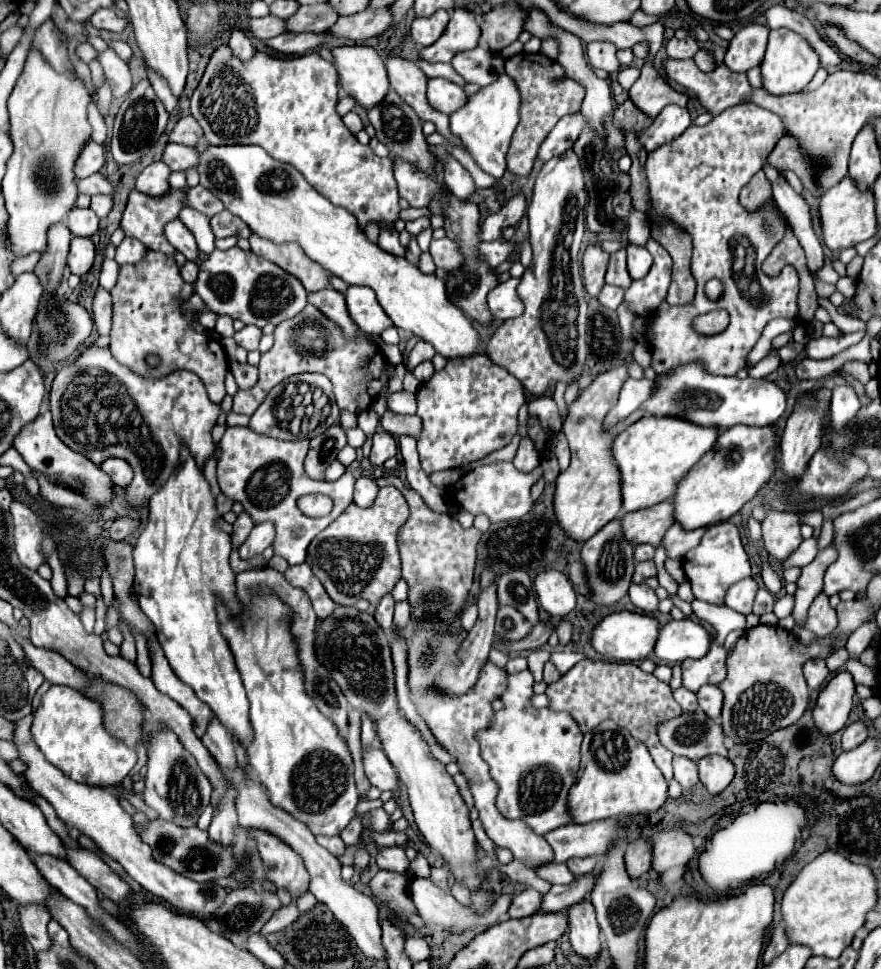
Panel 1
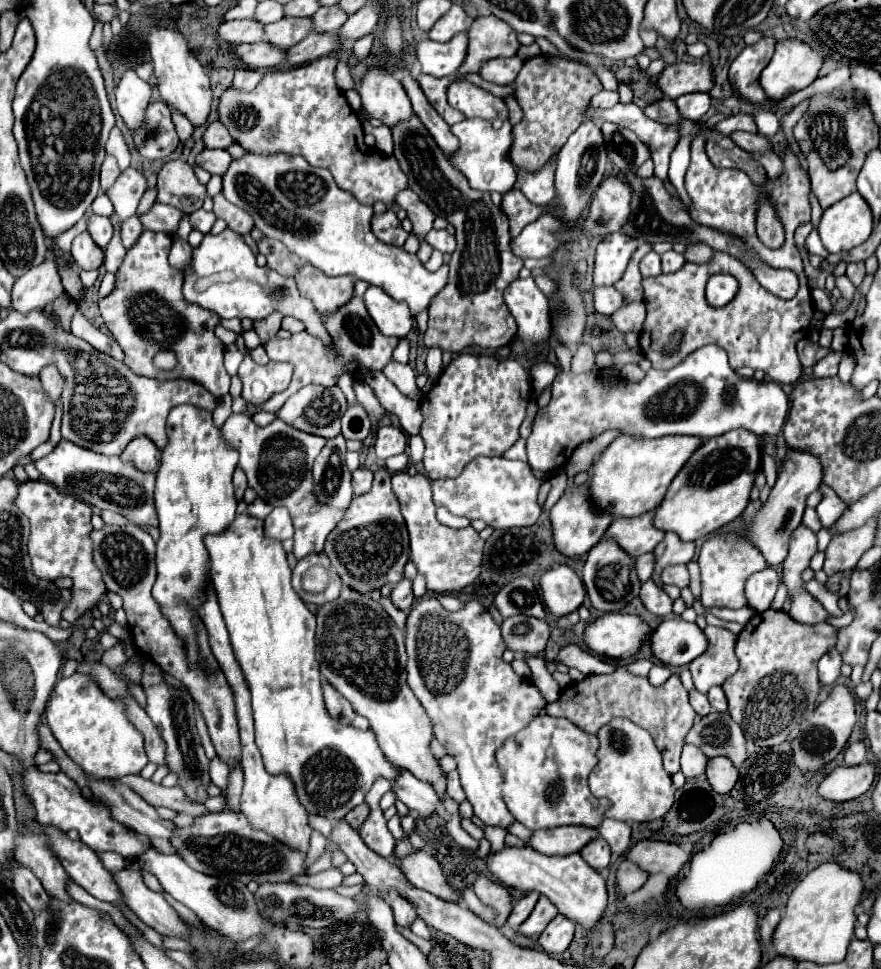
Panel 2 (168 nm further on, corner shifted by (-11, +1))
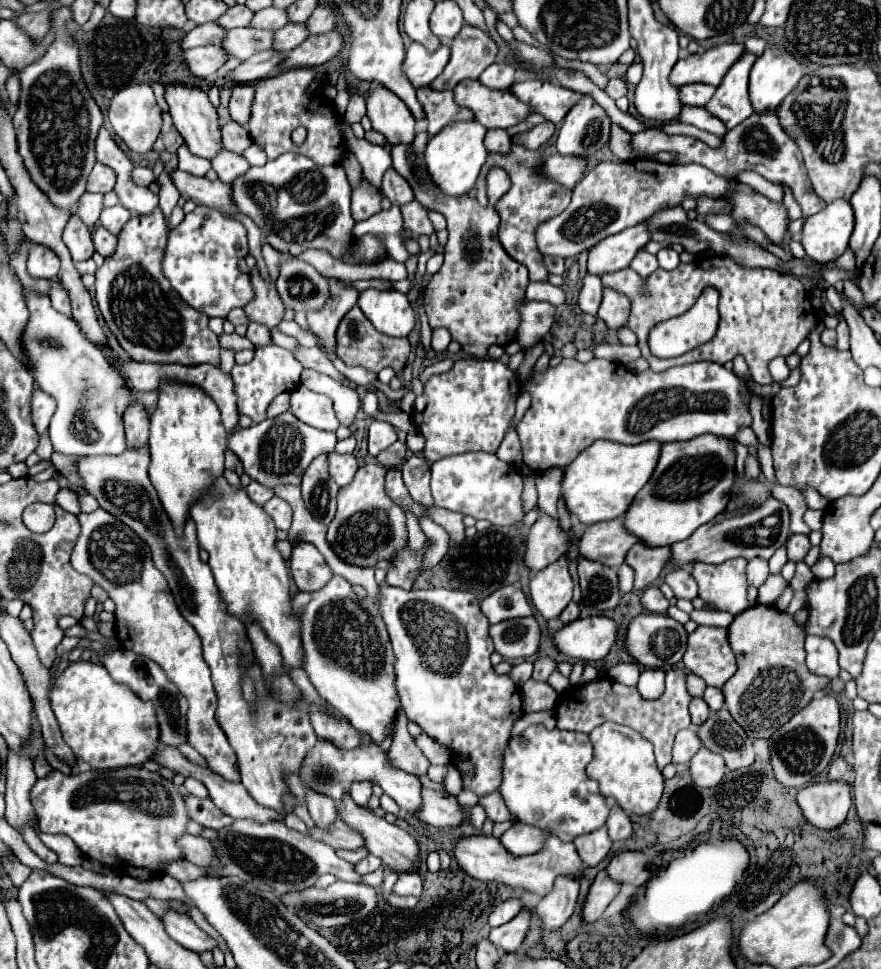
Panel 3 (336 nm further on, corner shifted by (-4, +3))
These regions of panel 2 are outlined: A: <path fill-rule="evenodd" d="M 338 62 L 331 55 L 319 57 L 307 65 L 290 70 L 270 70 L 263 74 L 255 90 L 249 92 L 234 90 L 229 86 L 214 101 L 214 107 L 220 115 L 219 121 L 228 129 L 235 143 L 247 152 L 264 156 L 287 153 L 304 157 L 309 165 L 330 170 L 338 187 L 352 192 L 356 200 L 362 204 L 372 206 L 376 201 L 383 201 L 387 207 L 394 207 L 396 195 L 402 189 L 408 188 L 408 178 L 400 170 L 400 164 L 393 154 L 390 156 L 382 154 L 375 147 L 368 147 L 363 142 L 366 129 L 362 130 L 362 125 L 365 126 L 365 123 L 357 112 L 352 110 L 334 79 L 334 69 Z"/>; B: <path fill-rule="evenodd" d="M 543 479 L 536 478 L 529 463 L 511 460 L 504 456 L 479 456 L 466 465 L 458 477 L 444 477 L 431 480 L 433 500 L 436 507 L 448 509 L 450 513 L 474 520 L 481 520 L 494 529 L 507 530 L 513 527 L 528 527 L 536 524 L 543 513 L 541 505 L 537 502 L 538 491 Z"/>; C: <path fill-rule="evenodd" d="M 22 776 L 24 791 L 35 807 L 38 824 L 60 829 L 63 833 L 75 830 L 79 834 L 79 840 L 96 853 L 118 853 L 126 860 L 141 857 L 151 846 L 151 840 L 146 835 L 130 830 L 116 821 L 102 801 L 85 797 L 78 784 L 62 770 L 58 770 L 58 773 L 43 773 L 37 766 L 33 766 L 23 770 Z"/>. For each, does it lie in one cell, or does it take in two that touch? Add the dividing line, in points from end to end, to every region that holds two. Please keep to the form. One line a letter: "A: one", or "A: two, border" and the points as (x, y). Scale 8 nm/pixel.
A: one
B: one
C: one

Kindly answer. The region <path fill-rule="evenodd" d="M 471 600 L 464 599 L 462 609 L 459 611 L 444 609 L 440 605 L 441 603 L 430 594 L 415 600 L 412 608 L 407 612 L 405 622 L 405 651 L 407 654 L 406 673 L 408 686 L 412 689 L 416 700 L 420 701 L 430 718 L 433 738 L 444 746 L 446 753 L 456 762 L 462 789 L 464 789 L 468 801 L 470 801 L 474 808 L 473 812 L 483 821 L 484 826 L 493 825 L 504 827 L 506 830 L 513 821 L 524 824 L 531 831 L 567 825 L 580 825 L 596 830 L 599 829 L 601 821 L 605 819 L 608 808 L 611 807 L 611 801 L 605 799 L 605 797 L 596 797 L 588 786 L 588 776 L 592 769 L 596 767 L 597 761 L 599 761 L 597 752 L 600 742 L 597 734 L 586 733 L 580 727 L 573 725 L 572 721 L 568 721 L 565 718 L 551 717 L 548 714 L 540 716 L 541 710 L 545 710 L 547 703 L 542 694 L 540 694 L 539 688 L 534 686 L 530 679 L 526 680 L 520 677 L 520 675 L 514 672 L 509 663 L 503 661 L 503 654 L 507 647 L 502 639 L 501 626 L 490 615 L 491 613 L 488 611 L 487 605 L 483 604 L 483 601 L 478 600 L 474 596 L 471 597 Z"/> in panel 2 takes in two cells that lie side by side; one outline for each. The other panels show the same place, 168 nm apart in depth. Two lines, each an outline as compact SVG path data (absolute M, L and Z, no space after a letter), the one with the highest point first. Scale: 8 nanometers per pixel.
M430 594L415 600L405 622L407 683L430 718L433 738L444 746L446 753L456 762L462 789L475 815L483 821L484 826L493 825L507 830L515 819L503 798L504 776L496 761L496 752L508 738L514 737L541 710L545 710L547 703L530 679L523 679L509 663L503 661L507 647L502 639L501 626L490 615L483 601L474 596L471 600L464 599L459 611L444 609Z
M533 717L527 727L504 742L496 761L504 776L503 798L515 821L531 831L580 825L599 829L611 801L596 797L588 786L588 776L599 761L597 734L586 733L565 718Z

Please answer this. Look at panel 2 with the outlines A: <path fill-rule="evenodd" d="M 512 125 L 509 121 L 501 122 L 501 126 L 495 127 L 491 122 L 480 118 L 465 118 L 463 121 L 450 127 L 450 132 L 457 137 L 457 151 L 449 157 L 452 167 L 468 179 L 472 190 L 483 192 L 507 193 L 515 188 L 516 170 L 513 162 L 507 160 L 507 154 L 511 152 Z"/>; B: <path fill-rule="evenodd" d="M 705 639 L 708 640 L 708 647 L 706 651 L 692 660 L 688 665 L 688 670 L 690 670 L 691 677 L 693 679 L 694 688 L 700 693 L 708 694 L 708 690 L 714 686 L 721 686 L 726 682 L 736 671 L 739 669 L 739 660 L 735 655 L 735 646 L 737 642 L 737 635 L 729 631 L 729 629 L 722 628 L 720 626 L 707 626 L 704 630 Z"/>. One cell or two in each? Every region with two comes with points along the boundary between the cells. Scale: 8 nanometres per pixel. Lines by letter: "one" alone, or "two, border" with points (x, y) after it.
A: one
B: one

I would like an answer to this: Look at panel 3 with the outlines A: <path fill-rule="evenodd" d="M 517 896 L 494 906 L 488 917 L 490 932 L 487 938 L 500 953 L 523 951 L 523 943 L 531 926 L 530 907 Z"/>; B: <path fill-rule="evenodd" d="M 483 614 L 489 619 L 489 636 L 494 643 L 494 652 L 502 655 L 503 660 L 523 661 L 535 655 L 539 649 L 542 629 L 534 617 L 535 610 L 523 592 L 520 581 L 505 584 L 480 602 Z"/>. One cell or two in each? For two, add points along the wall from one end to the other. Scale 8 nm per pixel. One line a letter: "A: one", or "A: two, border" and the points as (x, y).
A: two, border (525, 907), (506, 922), (490, 928)
B: two, border (532, 615), (508, 618), (490, 624)

